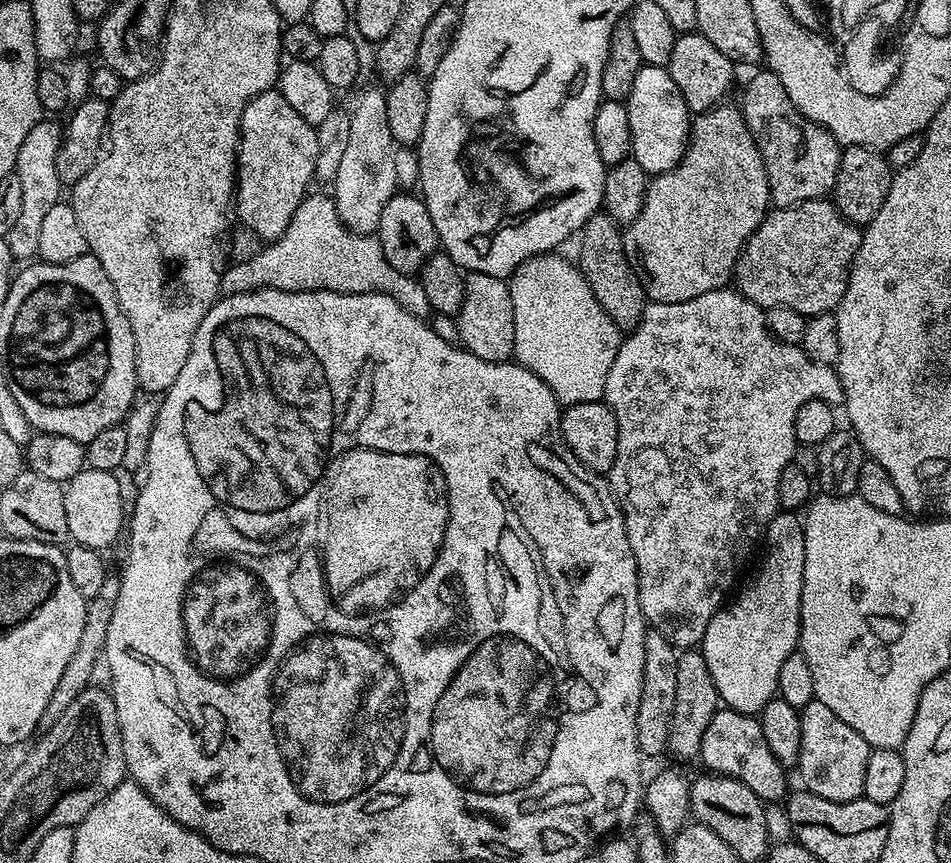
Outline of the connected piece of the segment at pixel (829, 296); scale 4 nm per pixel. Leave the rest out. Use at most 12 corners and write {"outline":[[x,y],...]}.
{"outline":[[828,198],[773,207],[735,291],[835,313],[861,229]]}

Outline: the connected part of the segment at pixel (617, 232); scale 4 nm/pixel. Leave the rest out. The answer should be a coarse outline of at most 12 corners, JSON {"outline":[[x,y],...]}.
{"outline":[[601,210],[578,236],[579,275],[621,330],[644,313],[624,233]]}

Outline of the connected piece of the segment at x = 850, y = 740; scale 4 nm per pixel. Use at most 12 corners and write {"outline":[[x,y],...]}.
{"outline":[[821,700],[799,709],[803,787],[861,799],[870,746]]}

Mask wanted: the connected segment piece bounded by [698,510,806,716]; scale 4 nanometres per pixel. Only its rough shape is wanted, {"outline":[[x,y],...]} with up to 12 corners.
{"outline":[[777,511],[764,565],[698,645],[719,699],[777,695],[800,642],[801,517]]}

